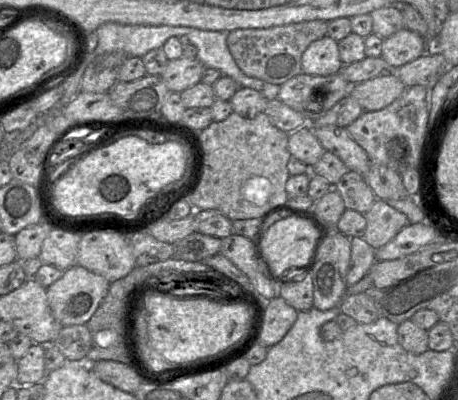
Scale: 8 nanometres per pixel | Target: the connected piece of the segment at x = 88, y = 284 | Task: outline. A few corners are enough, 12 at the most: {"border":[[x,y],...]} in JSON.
{"border":[[73,264],[46,288],[62,326],[85,324],[107,294],[102,275]]}

